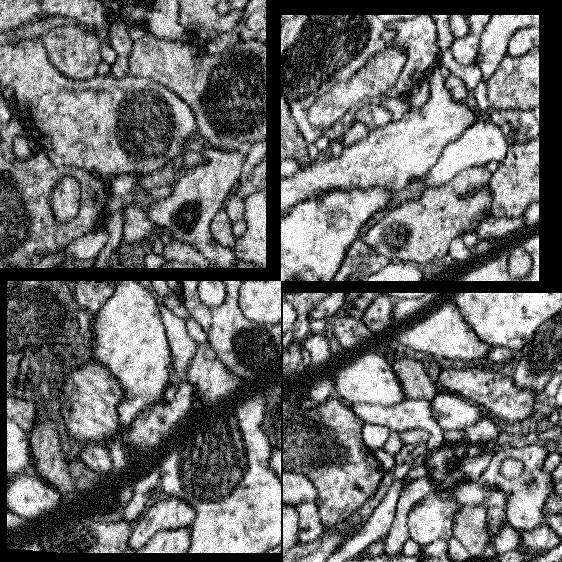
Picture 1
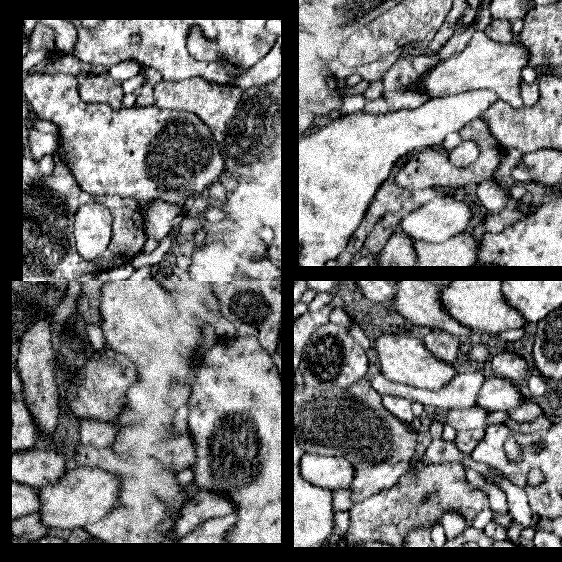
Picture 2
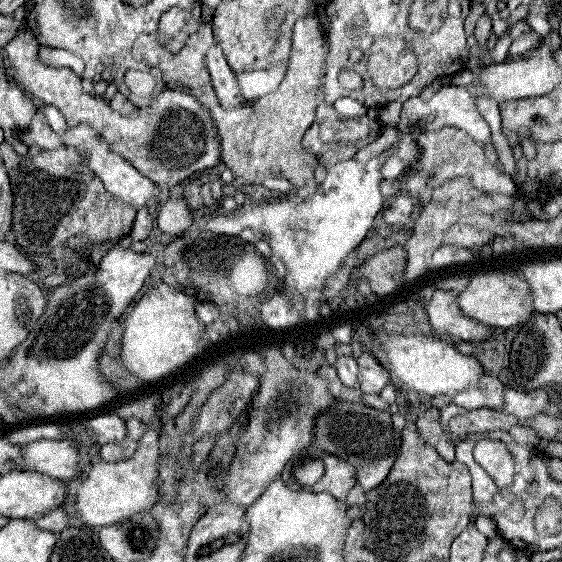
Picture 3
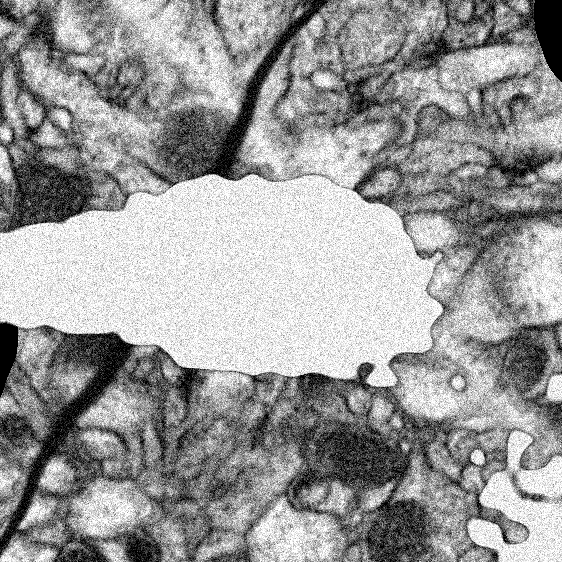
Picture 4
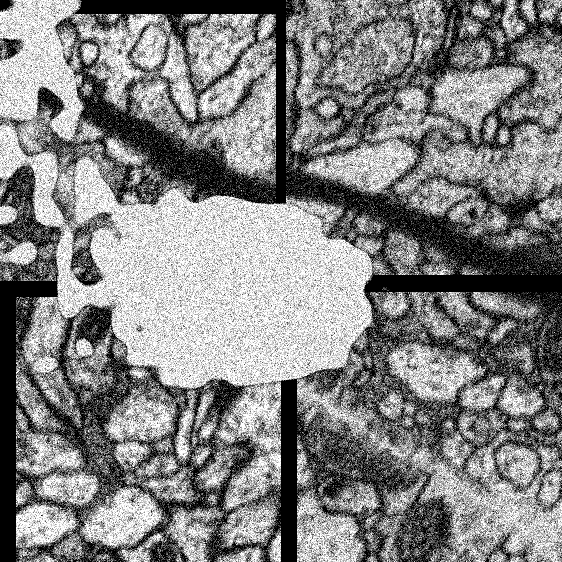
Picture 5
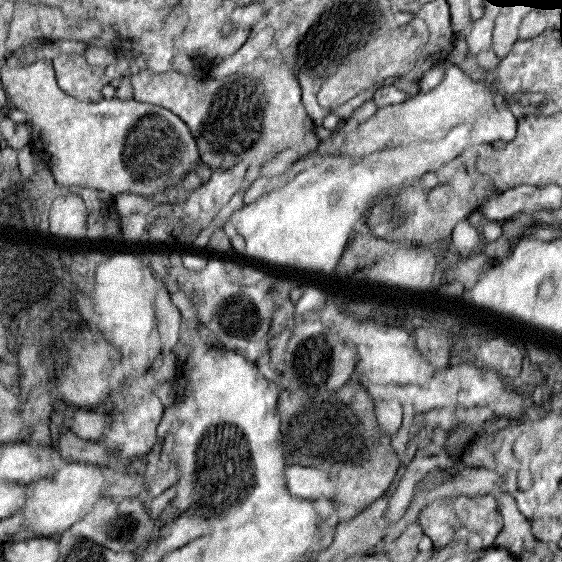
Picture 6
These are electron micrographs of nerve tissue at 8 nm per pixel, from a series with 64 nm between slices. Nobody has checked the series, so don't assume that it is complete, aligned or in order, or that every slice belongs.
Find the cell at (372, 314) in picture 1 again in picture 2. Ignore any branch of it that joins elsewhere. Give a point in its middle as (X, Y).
(397, 258)

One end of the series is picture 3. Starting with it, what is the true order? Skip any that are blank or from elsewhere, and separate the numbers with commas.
3, 4, 5, 2, 6, 1

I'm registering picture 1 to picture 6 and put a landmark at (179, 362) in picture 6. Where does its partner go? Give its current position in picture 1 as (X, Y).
(198, 394)

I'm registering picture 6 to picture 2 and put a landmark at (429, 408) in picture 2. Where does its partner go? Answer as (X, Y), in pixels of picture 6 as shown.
(419, 407)

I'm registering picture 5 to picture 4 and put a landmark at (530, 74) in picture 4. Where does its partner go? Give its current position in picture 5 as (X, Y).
(535, 95)

